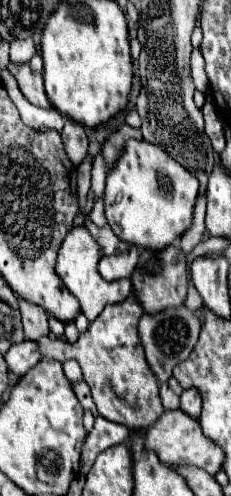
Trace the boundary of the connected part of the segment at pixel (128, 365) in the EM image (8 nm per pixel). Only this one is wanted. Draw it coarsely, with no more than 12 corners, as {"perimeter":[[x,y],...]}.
{"perimeter":[[131,292],[69,344],[41,358],[77,360],[99,414],[131,430],[163,414]]}

